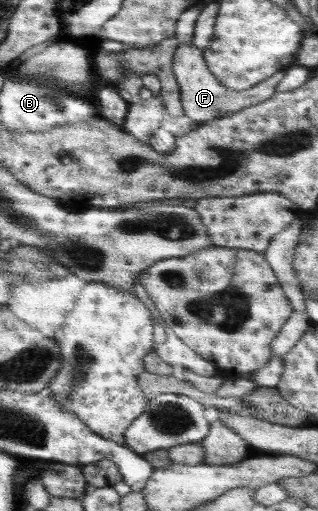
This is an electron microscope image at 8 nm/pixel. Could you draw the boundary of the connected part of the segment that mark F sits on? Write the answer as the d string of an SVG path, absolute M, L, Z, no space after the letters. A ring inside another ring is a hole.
M192 42L178 44L172 60L172 69L180 88L184 113L194 121L195 126L270 99L276 93L276 85L284 77L284 73L278 71L271 78L265 79L246 91L228 90L210 73L202 49L194 46Z

